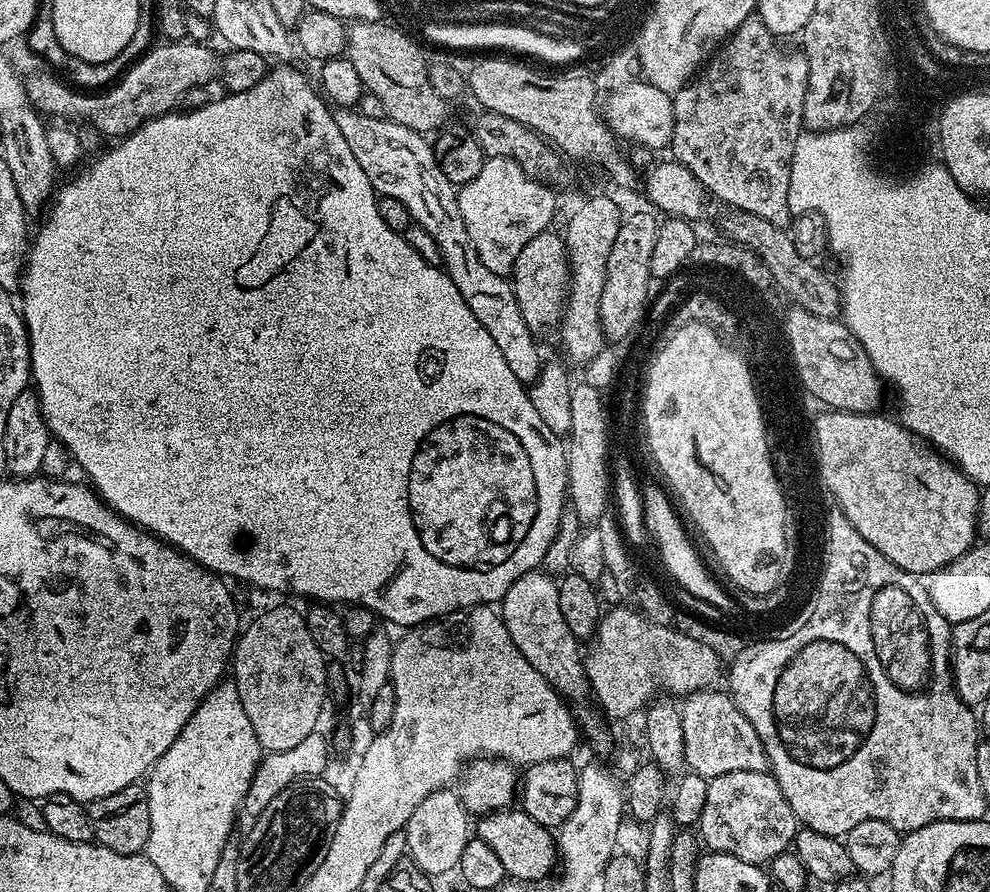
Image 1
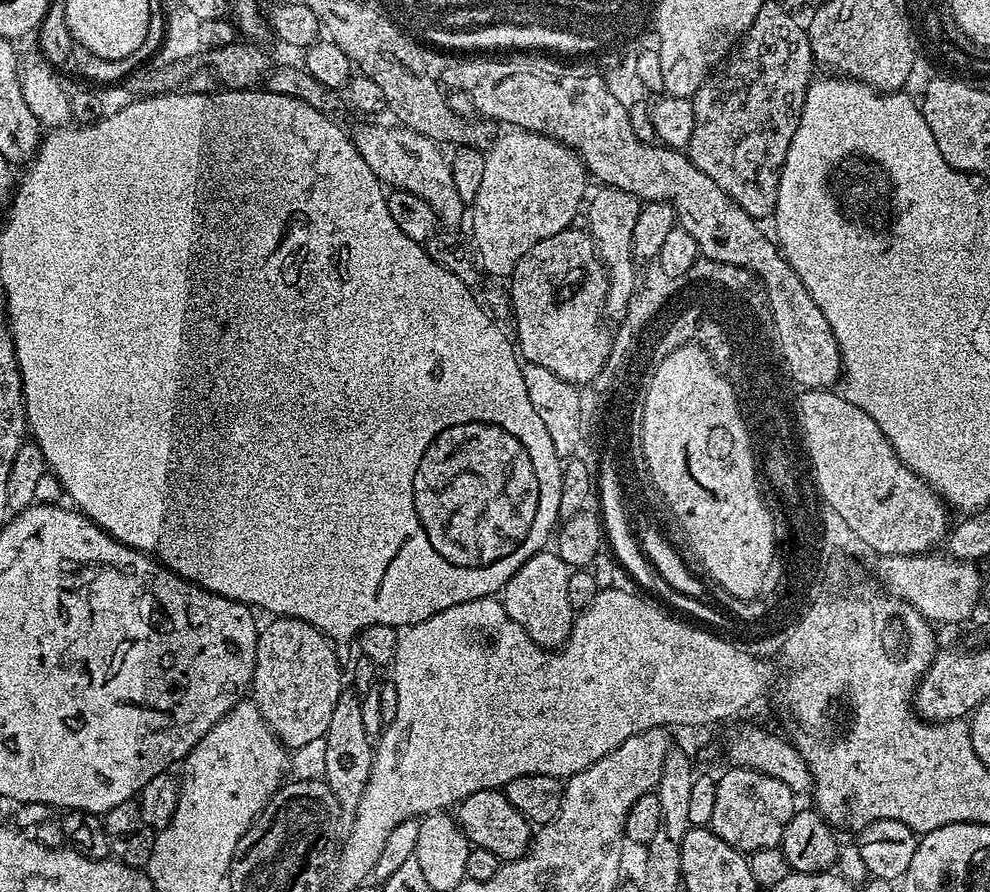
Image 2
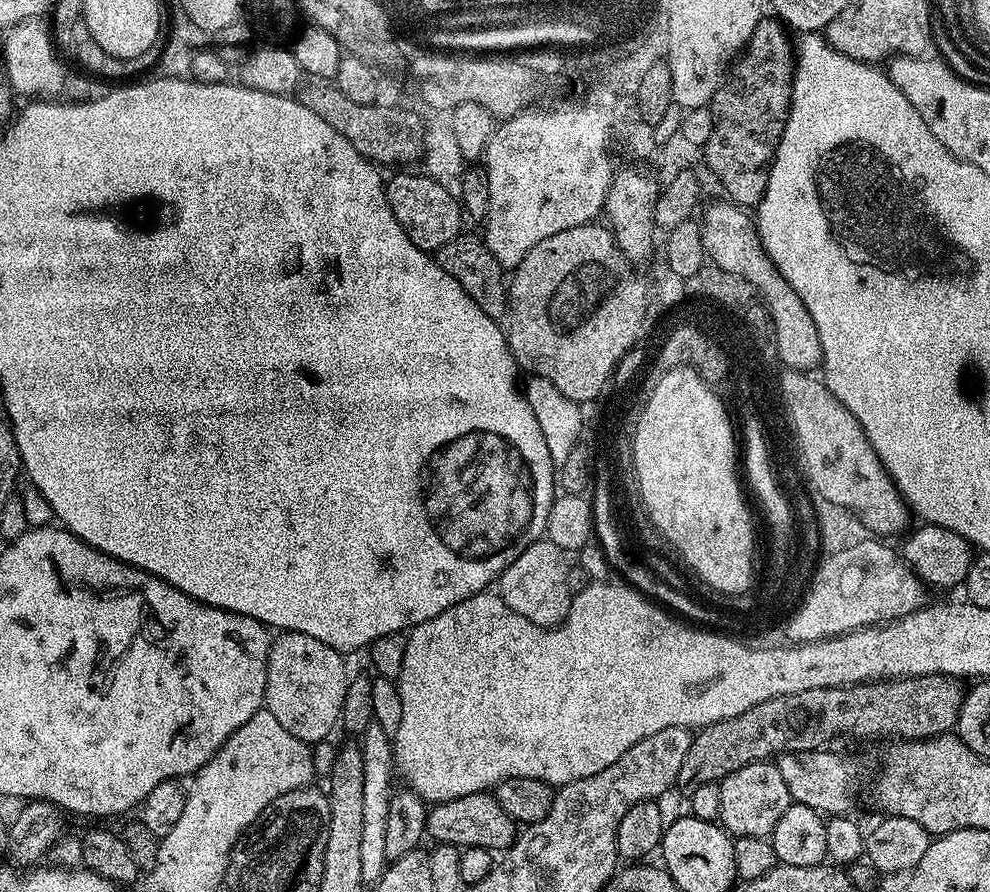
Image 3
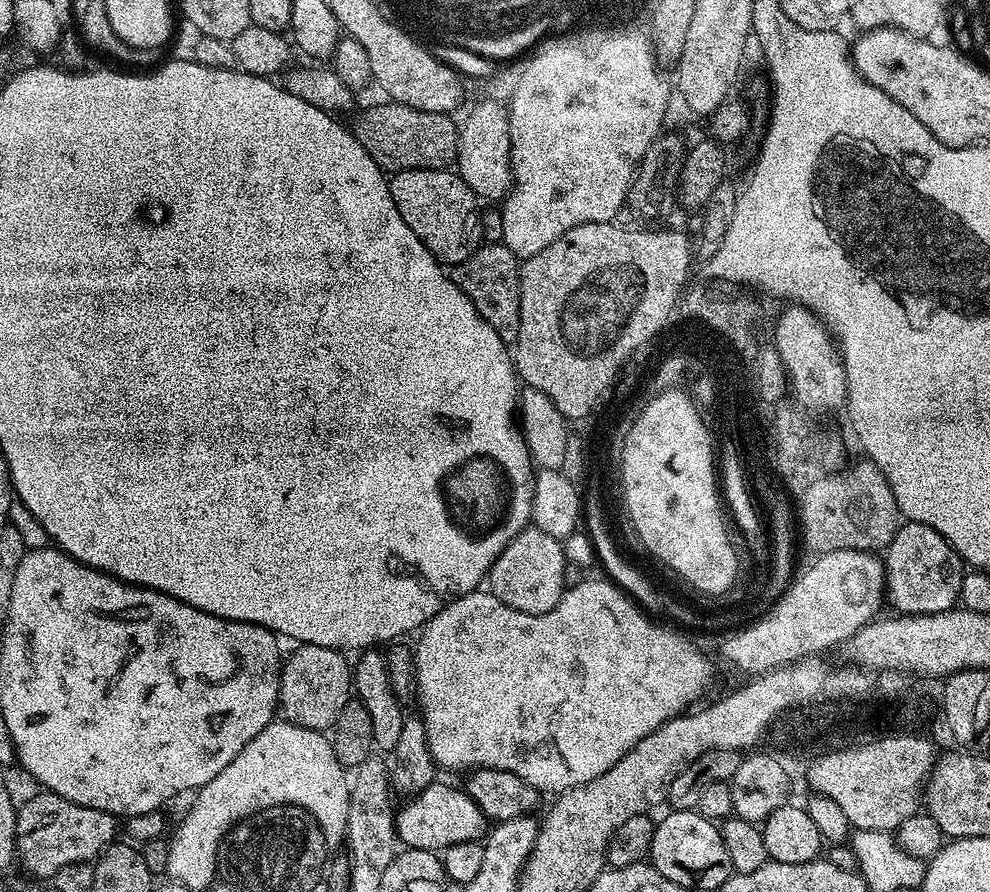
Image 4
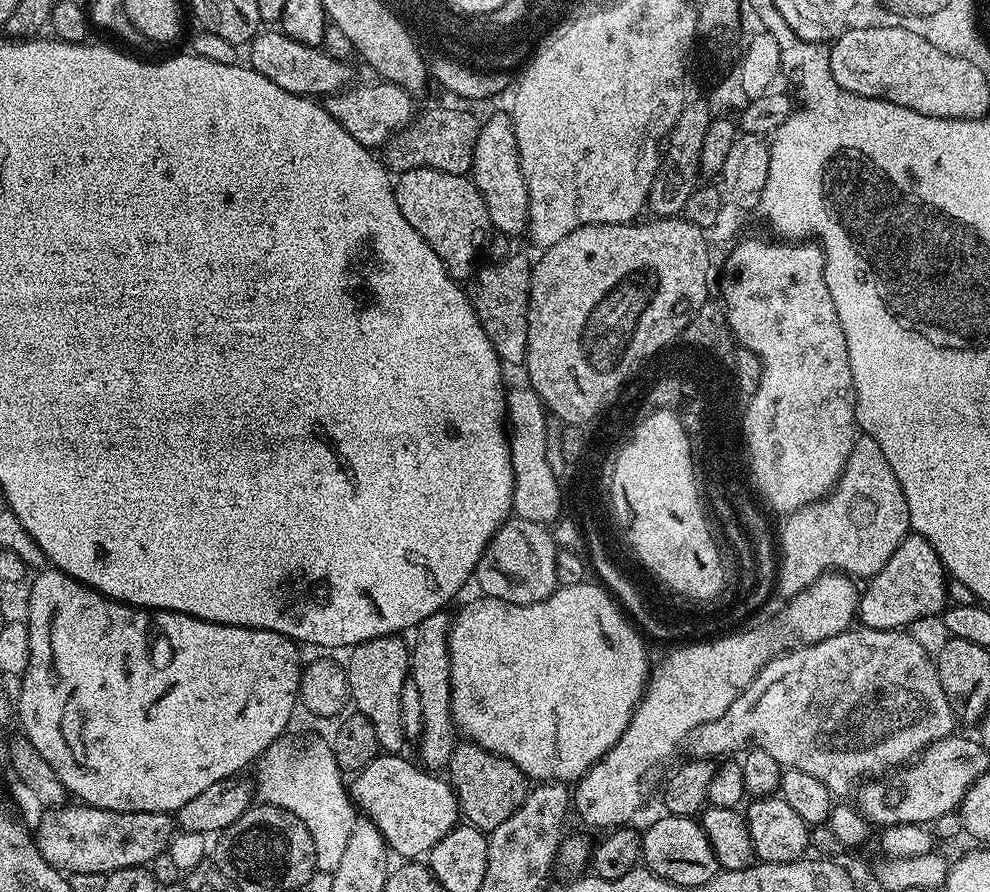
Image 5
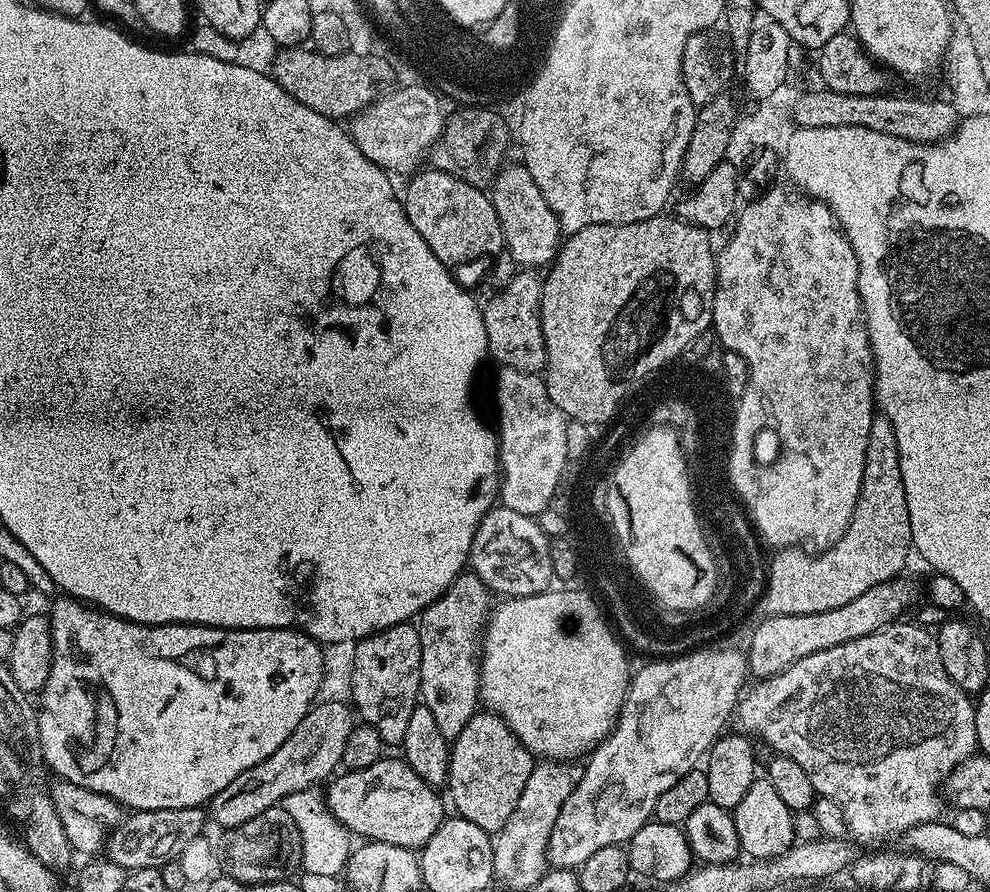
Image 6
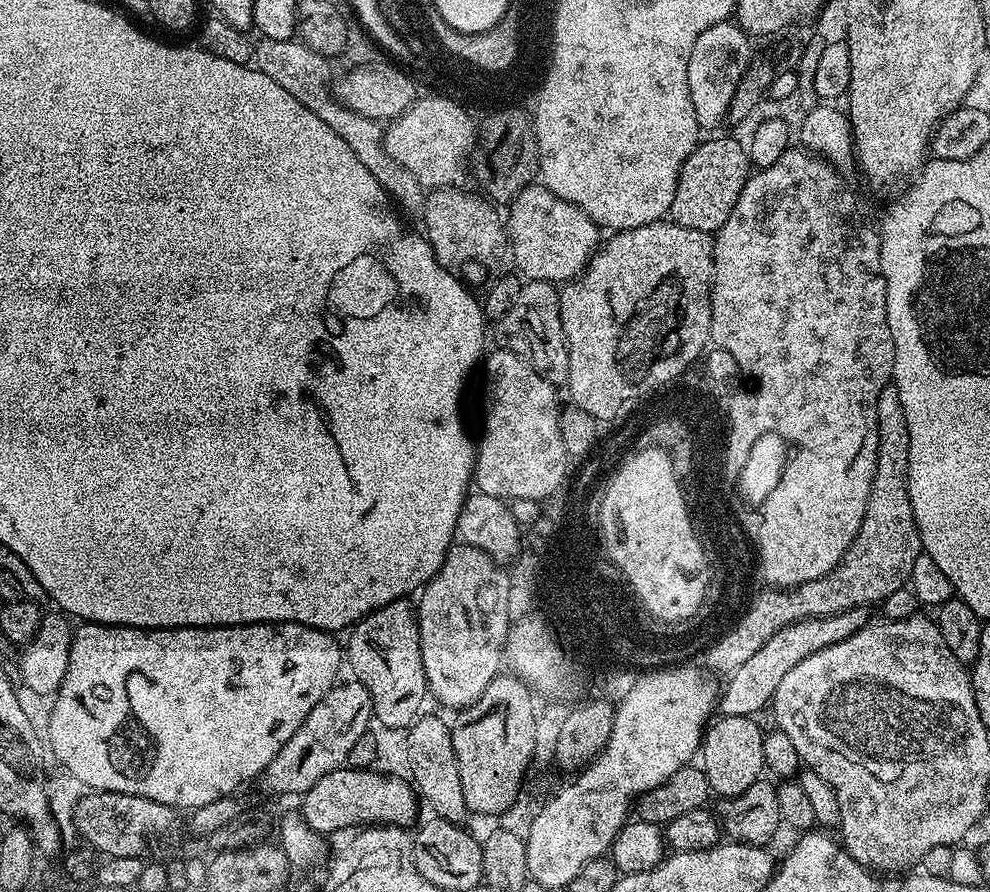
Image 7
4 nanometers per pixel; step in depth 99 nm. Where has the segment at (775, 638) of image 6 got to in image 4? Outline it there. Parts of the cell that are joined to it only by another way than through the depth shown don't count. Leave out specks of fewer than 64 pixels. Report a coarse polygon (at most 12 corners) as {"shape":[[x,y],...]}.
{"shape":[[901,523],[883,549],[901,616],[957,607],[966,565],[930,526]]}

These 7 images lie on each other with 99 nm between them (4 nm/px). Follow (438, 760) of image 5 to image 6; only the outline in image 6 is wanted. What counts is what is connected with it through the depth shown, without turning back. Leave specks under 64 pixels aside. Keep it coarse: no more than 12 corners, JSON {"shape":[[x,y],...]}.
{"shape":[[465,570],[420,613],[420,700],[454,741],[478,711],[493,593]]}

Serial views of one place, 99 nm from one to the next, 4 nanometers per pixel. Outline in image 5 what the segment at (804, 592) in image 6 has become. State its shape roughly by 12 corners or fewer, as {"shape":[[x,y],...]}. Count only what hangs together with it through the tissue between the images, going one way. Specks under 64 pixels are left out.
{"shape":[[857,435],[828,495],[783,521],[776,587],[871,578],[910,535],[898,474]]}

